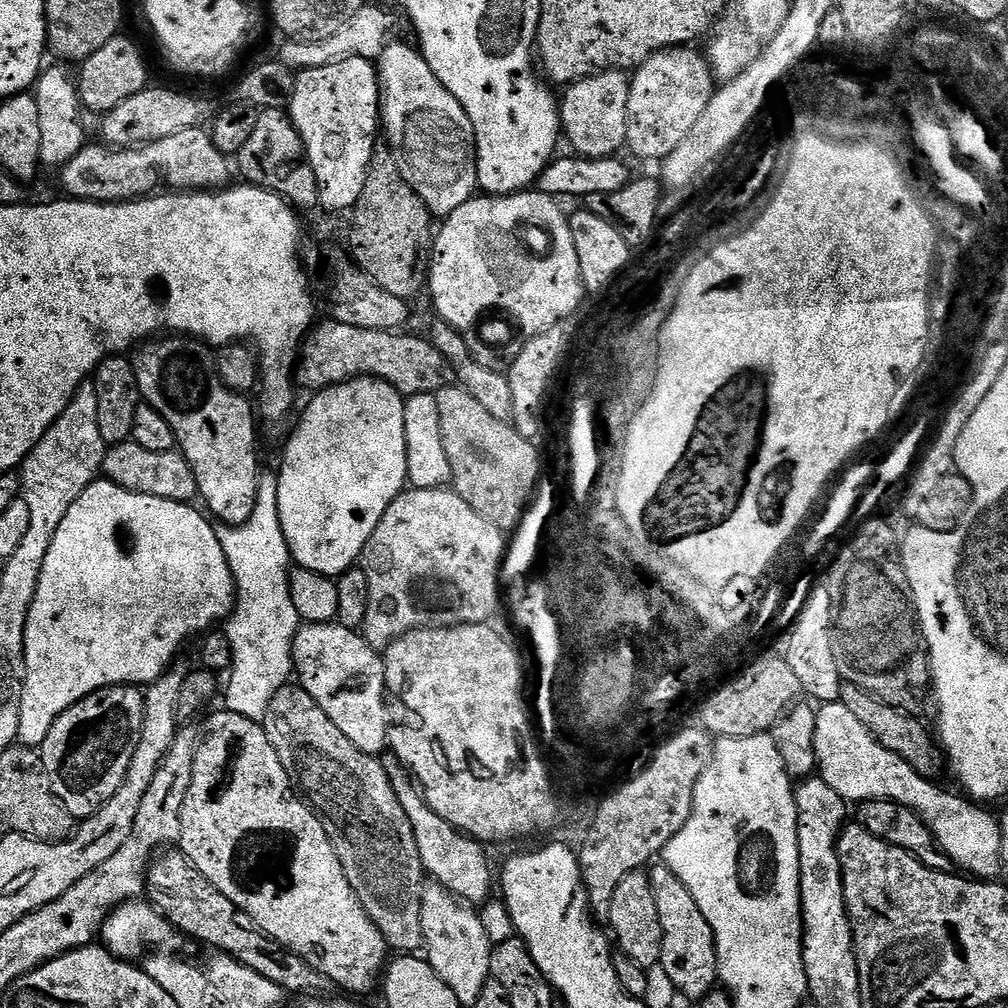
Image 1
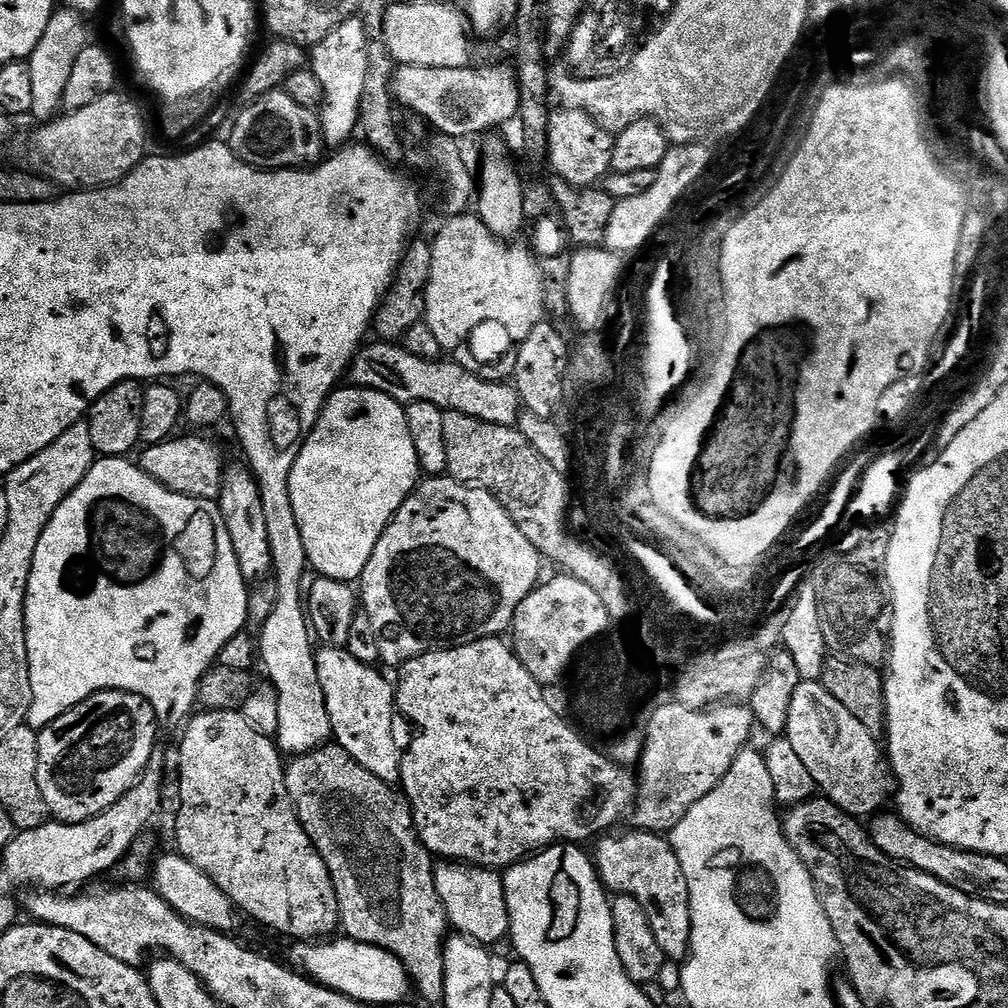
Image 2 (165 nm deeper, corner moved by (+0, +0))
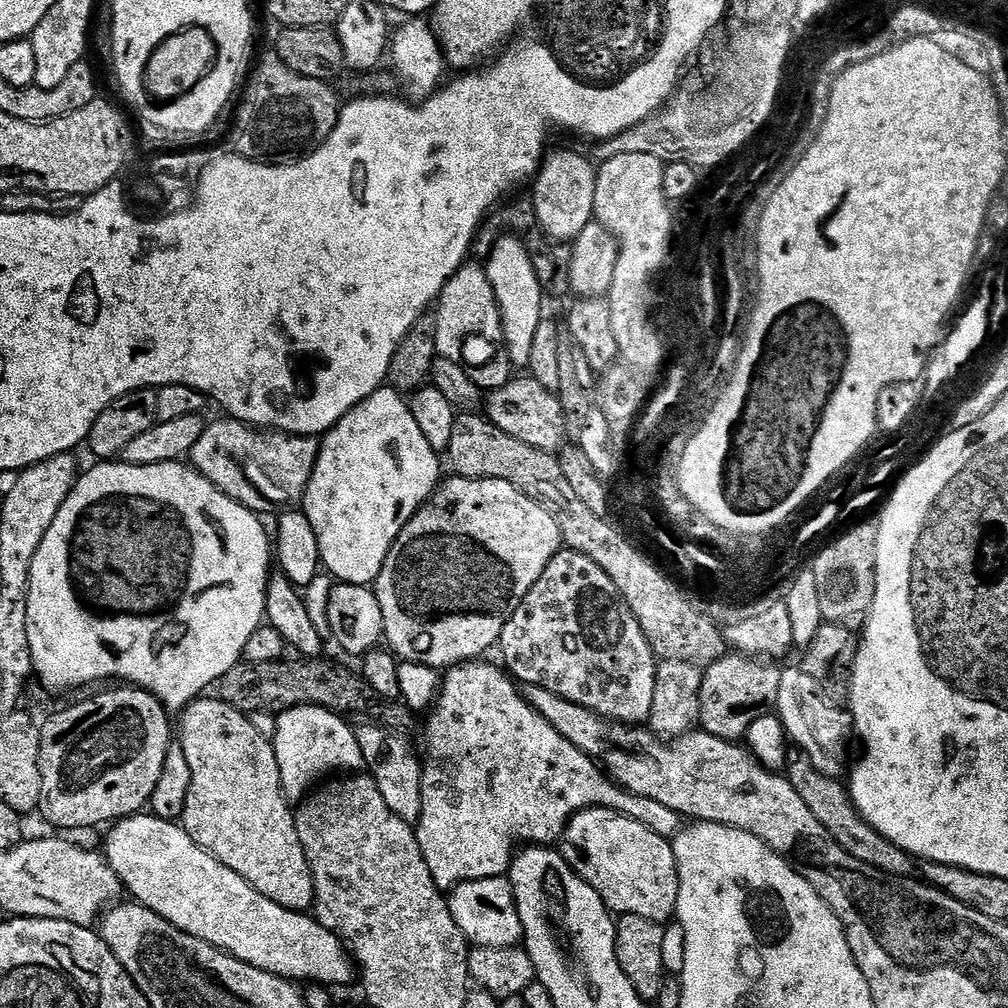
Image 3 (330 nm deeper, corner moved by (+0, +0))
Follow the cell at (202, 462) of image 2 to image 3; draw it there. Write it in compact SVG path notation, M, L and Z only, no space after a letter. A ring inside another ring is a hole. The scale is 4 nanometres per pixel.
M223 418L209 423L190 453L190 463L222 494L234 498L242 506L257 514L281 511L280 504L288 500L290 495L299 497L308 485L312 467L316 464L318 444L307 436L289 436L282 432L257 430L240 420ZM248 460L256 468L264 468L264 472L252 473L248 469Z

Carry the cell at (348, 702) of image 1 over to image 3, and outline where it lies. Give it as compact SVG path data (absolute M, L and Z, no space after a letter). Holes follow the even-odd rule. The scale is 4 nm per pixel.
M364 722L361 728L355 729L356 741L362 750L364 768L367 775L374 778L378 790L382 790L382 798L386 798L386 806L398 814L408 824L415 825L422 810L422 764L412 757L412 752L403 744L399 735L381 727L376 722Z

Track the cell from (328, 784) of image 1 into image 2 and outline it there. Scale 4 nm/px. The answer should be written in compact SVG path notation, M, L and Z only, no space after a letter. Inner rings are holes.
M335 742L323 744L313 752L301 752L293 755L287 761L284 777L286 778L286 790L290 794L292 805L296 808L296 817L300 819L300 825L306 830L306 834L312 839L312 845L318 850L318 854L324 859L330 870L330 878L334 882L334 890L338 898L339 927L342 932L344 928L343 935L347 939L357 940L360 944L378 946L382 950L397 956L402 962L402 966L407 970L408 978L412 981L415 991L417 993L420 991L421 998L439 1005L444 999L444 941L449 935L450 925L448 915L444 913L444 907L438 898L434 857L432 853L424 849L424 843L420 840L420 833L416 831L412 807L408 804L407 796L393 785L382 782L382 778L374 778L374 774L370 774L370 770L366 770L361 764L354 762L354 758L350 758L350 754L346 754L346 750Z

